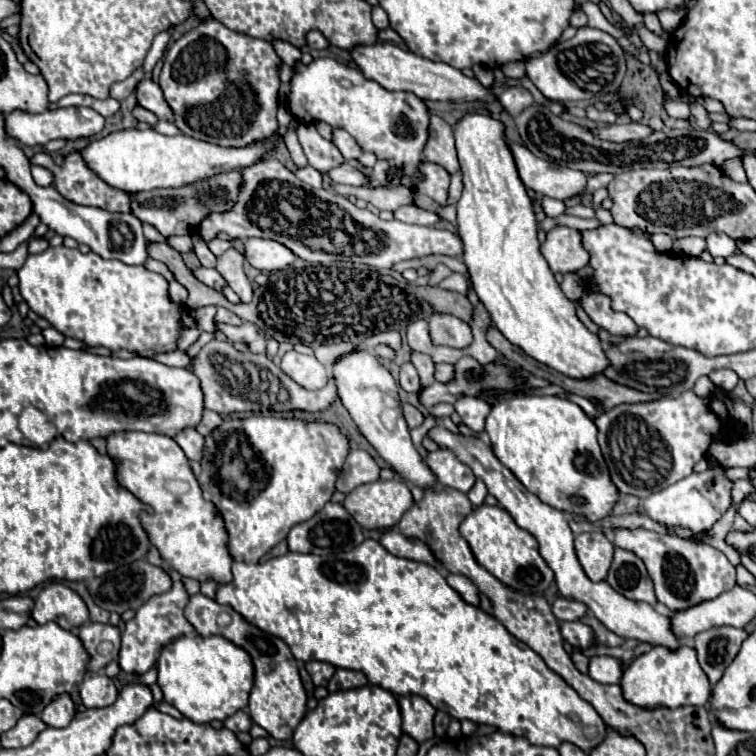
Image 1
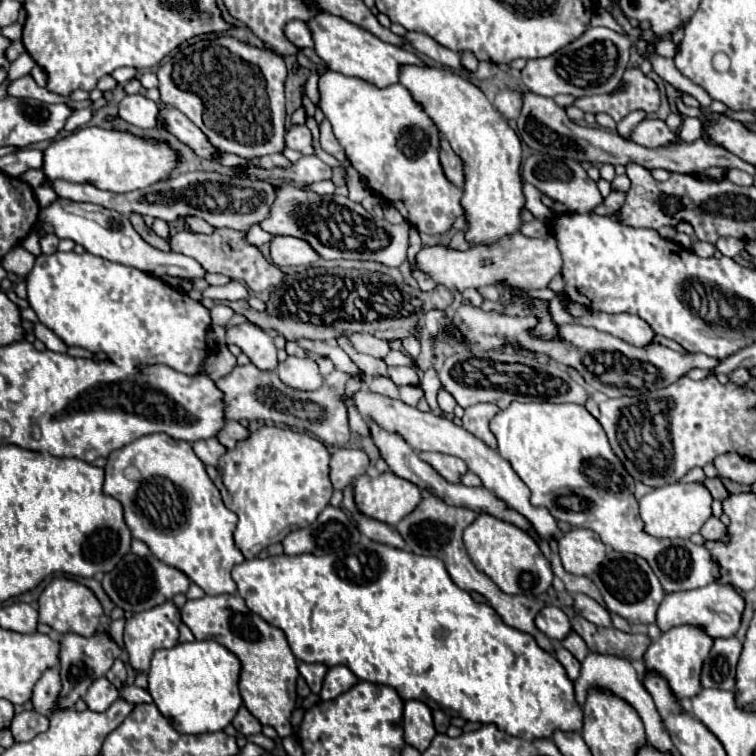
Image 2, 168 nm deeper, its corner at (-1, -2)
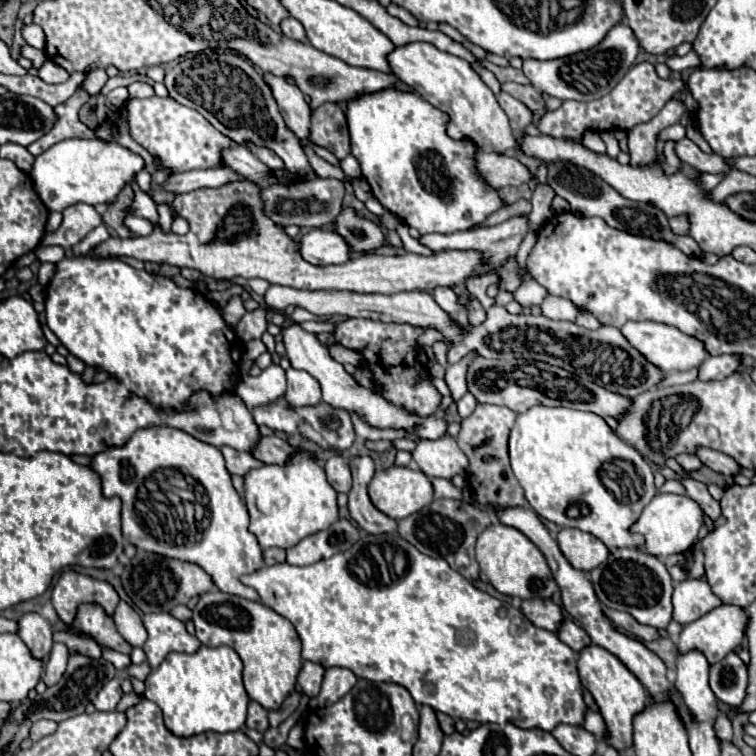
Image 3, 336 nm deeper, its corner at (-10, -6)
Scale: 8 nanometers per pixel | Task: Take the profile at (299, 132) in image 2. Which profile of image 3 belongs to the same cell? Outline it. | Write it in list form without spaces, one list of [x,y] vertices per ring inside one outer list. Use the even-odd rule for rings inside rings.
[[[264,72],[264,82],[270,86],[272,96],[278,104],[278,110],[286,122],[286,126],[304,142],[308,142],[306,134],[310,134],[310,106],[304,100],[304,94],[298,86],[278,78],[270,72]]]

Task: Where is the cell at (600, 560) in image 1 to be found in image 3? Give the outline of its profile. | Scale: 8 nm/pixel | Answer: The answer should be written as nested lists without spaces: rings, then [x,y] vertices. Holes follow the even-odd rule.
[[[562,528],[556,536],[556,542],[566,556],[566,560],[584,572],[594,570],[594,566],[602,564],[608,558],[608,548],[588,532],[578,528]]]

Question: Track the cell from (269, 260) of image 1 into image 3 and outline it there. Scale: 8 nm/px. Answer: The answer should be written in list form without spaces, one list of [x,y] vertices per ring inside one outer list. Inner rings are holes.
[[[312,228],[304,238],[302,238],[302,258],[310,264],[326,266],[326,264],[344,264],[350,260],[350,246],[346,240],[334,232],[334,230],[324,230],[324,228]]]

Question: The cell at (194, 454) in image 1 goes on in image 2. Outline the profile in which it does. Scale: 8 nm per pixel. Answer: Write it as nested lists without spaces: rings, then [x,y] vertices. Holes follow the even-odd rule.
[[[207,438],[207,440],[191,442],[191,448],[193,448],[193,452],[197,454],[197,458],[199,458],[203,464],[209,464],[209,466],[217,466],[219,456],[225,452],[225,448],[217,442],[217,438]]]

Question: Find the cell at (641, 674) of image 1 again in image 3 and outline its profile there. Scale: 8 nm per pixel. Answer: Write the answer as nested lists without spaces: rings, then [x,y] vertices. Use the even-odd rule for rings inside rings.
[[[722,604],[716,606],[714,610],[710,610],[708,614],[704,614],[702,618],[690,622],[684,626],[680,640],[676,644],[678,652],[686,652],[686,650],[702,650],[708,658],[710,664],[722,660],[722,656],[726,656],[728,652],[736,650],[746,634],[746,626],[748,626],[748,614],[742,606],[736,604]]]

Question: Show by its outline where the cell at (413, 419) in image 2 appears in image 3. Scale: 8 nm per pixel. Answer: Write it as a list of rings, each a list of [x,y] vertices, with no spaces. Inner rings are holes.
[[[288,324],[282,328],[282,342],[286,346],[286,358],[290,360],[292,368],[298,370],[306,370],[308,374],[312,374],[320,386],[322,386],[322,398],[326,404],[334,406],[334,408],[344,408],[344,410],[354,410],[360,414],[360,418],[364,422],[368,422],[374,428],[406,428],[414,434],[418,434],[424,440],[434,440],[446,434],[446,422],[440,416],[430,416],[430,418],[418,418],[414,414],[410,414],[408,410],[402,410],[400,406],[394,406],[390,402],[386,402],[382,398],[382,394],[378,394],[376,388],[364,388],[360,386],[346,370],[340,362],[336,362],[330,354],[328,348],[324,344],[318,342],[318,338],[306,330],[302,330],[298,324]],[[414,424],[418,424],[418,428],[414,428]]]

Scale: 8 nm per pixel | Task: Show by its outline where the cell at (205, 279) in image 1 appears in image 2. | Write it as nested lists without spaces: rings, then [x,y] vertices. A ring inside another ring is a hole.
[[[57,198],[49,206],[41,208],[39,220],[41,220],[41,224],[51,226],[51,230],[57,238],[71,238],[73,242],[81,244],[93,256],[101,256],[105,260],[119,262],[119,264],[125,264],[131,268],[139,268],[157,278],[165,276],[165,274],[177,276],[177,278],[189,278],[189,280],[205,278],[205,268],[197,260],[183,256],[183,254],[175,254],[175,252],[161,252],[161,250],[149,246],[135,232],[127,214],[107,210],[107,208],[91,204],[91,202],[73,202],[73,200]]]

